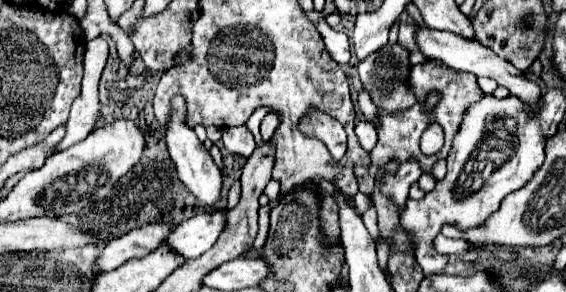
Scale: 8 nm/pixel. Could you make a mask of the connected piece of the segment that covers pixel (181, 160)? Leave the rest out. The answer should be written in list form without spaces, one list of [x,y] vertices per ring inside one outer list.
[[[173,96],[173,100],[171,100],[171,114],[169,114],[169,122],[167,122],[165,142],[169,148],[171,160],[177,166],[179,178],[187,184],[187,188],[203,204],[215,204],[219,200],[219,192],[221,192],[221,170],[215,166],[215,162],[213,162],[211,154],[207,152],[207,148],[203,146],[203,142],[199,142],[193,128],[187,126],[187,104],[185,104],[183,96]]]

